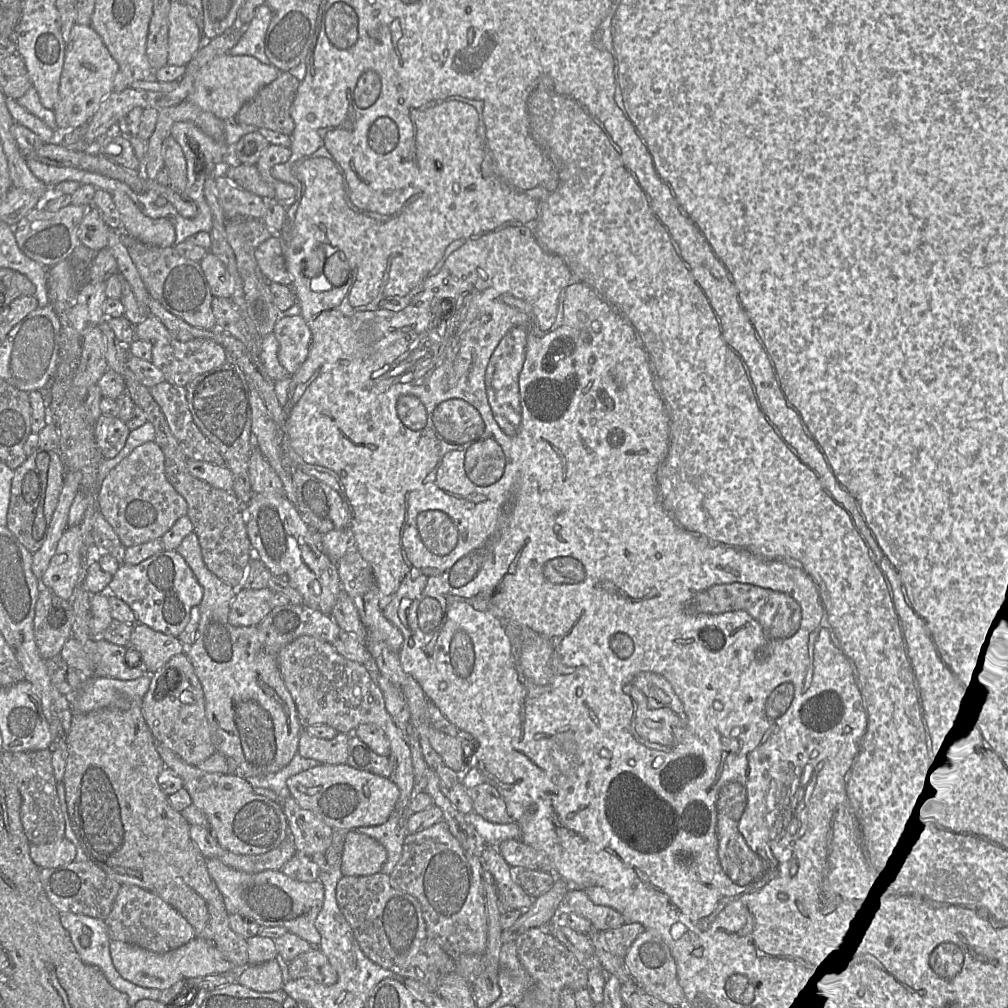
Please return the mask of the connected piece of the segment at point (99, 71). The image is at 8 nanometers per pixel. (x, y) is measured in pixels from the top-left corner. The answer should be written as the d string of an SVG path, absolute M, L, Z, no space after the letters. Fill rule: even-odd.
M74 24L70 31L70 40L66 46L66 55L60 78L59 99L54 114L57 132L66 132L86 126L101 102L114 89L114 80L119 66L109 53L99 34L91 25Z

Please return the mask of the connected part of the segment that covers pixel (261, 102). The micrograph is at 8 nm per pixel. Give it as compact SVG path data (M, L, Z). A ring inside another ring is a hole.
M288 71L280 72L273 82L243 105L234 120L290 136L294 131L290 108L299 84L299 80Z

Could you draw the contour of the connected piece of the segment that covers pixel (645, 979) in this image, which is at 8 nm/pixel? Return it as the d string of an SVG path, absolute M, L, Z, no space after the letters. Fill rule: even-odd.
M645 930L634 940L623 959L632 980L646 993L662 1000L671 1007L686 1005L685 994L678 980L675 959L668 945L658 933Z

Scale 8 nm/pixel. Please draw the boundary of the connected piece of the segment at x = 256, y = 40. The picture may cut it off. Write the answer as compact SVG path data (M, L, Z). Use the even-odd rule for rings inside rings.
M265 3L244 28L240 40L229 53L233 56L253 56L263 64L272 65L265 52L265 37L270 21L271 11Z

